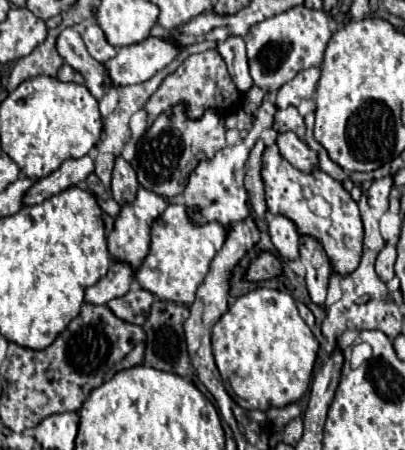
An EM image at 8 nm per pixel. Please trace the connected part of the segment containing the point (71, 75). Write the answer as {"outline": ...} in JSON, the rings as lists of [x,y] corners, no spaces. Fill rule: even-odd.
{"outline":[[[63,64],[63,66],[59,68],[59,72],[57,72],[55,78],[61,80],[61,82],[75,82],[75,84],[83,84],[81,74],[77,74],[77,72],[75,72],[71,66],[67,66],[67,64]]]}

